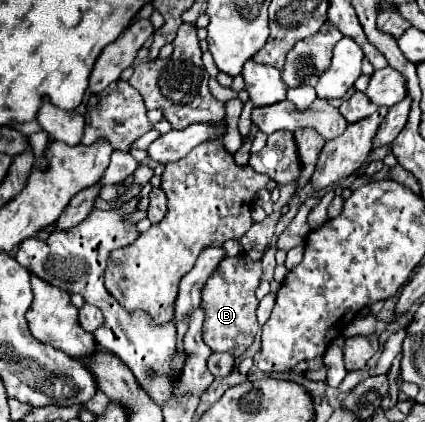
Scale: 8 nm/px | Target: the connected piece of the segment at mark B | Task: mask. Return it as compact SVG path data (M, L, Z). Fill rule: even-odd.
M246 254L224 258L220 262L220 268L212 272L208 282L202 288L202 304L204 304L204 330L202 338L210 346L212 352L228 352L232 356L242 356L248 346L254 342L254 336L258 334L260 326L256 320L256 308L258 298L244 298L244 294L254 294L260 284L262 276L262 260L252 260ZM254 288L254 290L252 290Z

